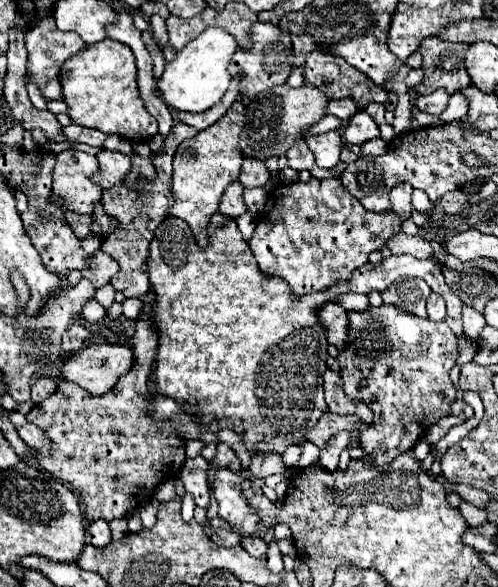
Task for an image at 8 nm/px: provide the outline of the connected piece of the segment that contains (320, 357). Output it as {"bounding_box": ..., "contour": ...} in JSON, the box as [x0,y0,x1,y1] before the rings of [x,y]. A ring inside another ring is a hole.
{"bounding_box":[148,214,462,452],"contour":[[[214,214],[208,224],[210,246],[204,250],[196,244],[190,226],[176,216],[168,216],[160,228],[156,228],[154,240],[150,242],[148,254],[148,274],[150,284],[156,292],[154,318],[160,328],[158,354],[156,354],[156,388],[158,394],[170,396],[176,402],[188,402],[191,413],[203,423],[214,419],[232,418],[232,428],[240,434],[250,448],[256,452],[284,452],[290,444],[304,444],[306,434],[318,424],[320,416],[328,410],[322,390],[322,374],[326,370],[328,340],[326,326],[318,320],[318,310],[322,304],[336,300],[342,294],[358,292],[372,294],[384,292],[396,278],[418,276],[430,284],[430,288],[446,298],[448,316],[446,324],[456,336],[462,336],[462,302],[446,286],[440,268],[434,262],[424,262],[412,256],[390,256],[380,264],[366,264],[352,272],[350,280],[336,282],[320,292],[308,296],[292,294],[290,286],[278,276],[266,276],[250,252],[248,242],[242,238],[236,220]]]}

